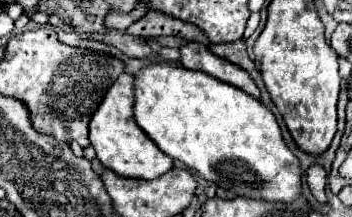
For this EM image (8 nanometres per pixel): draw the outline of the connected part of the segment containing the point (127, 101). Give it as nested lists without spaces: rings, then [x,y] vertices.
[[[125,72],[111,84],[103,102],[91,116],[89,142],[95,148],[101,164],[125,178],[153,180],[173,168],[173,160],[167,154],[163,154],[155,146],[155,142],[147,138],[147,134],[135,124],[133,120],[133,76]]]

